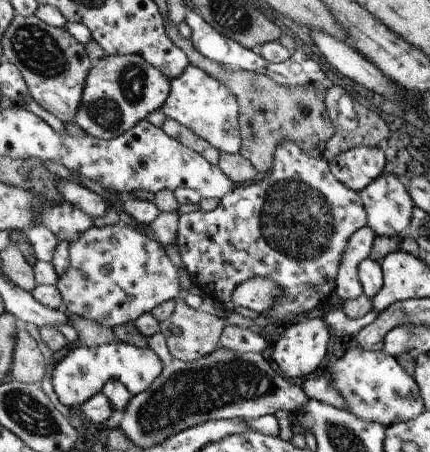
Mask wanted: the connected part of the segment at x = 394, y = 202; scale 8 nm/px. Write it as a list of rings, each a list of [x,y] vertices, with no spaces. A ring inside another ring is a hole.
[[[383,174],[360,193],[368,215],[369,226],[376,236],[404,236],[414,207],[407,189],[393,174]]]

